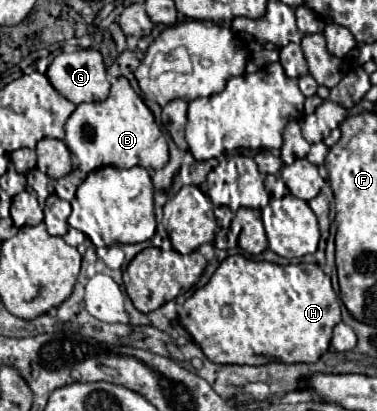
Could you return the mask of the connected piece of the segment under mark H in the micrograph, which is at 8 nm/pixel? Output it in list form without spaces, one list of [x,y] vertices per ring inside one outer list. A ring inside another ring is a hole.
[[[241,255],[223,259],[209,283],[185,301],[179,315],[205,357],[221,365],[243,365],[249,355],[275,357],[283,363],[315,363],[329,349],[331,331],[341,320],[339,295],[319,265],[277,265],[241,259]],[[223,305],[229,305],[233,315],[223,317]]]

